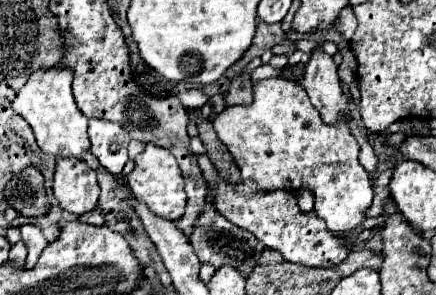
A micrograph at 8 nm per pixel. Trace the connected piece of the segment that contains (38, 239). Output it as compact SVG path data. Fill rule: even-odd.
M24 224L20 226L20 234L22 234L22 242L28 248L28 258L26 258L26 266L32 268L40 256L40 252L44 250L44 246L48 244L48 240L44 238L42 230L36 224Z

